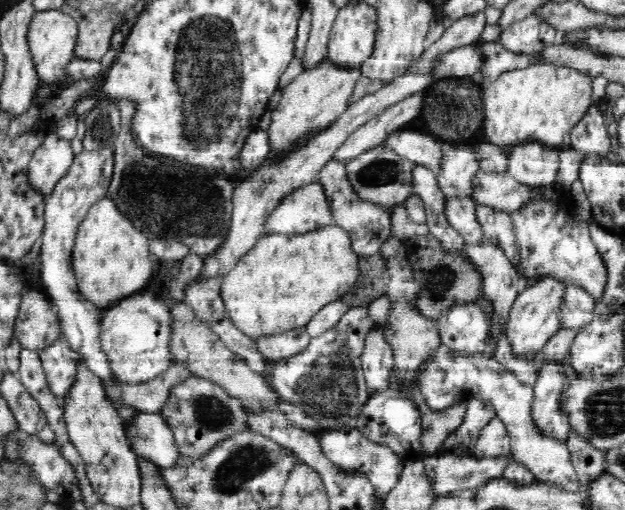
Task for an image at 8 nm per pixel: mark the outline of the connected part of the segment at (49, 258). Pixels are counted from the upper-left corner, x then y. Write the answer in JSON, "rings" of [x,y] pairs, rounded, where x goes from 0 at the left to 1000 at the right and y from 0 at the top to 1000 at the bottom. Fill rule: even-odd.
{"rings":[[[179,286],[144,298],[134,292],[118,308],[107,343],[91,359],[82,382],[72,388],[72,441],[67,457],[69,473],[66,473],[66,476],[69,480],[66,480],[64,496],[66,516],[69,516],[69,525],[64,531],[66,551],[70,559],[67,571],[78,580],[78,588],[86,596],[90,618],[98,622],[96,633],[101,635],[101,647],[104,657],[107,657],[109,671],[115,675],[117,682],[126,682],[126,686],[133,690],[139,718],[146,722],[149,729],[154,729],[154,737],[162,743],[163,751],[190,745],[181,739],[181,731],[176,727],[174,708],[170,708],[170,696],[163,692],[157,676],[157,633],[160,631],[165,606],[146,596],[125,569],[122,539],[117,531],[112,500],[114,494],[117,494],[118,465],[125,453],[125,439],[136,431],[138,418],[142,416],[146,402],[149,402],[152,394],[158,394],[165,386],[173,384],[173,369],[179,355],[181,337],[182,304]]]}

